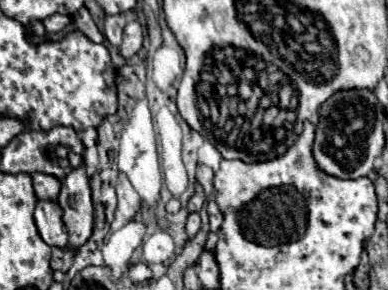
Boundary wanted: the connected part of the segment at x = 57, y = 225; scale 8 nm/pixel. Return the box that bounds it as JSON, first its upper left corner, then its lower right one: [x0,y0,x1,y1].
[35,201,67,247]

